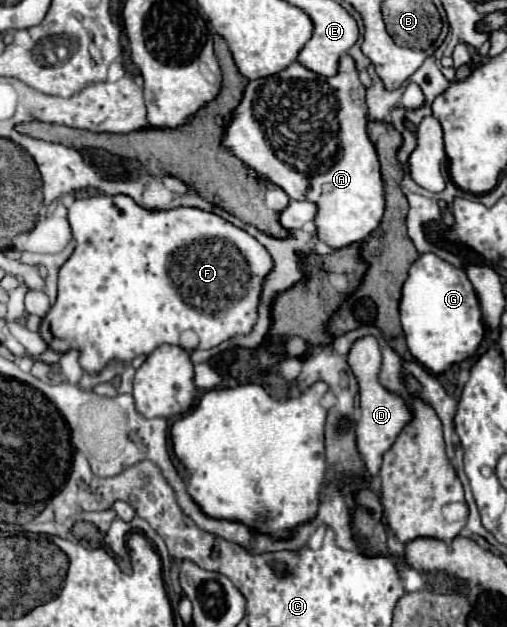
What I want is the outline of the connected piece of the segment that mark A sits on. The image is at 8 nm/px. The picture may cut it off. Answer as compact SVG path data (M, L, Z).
M350 55L340 59L336 77L310 73L310 69L296 61L274 77L248 83L244 99L224 135L224 143L244 165L282 187L290 199L314 201L318 205L318 239L340 249L366 239L378 227L384 213L382 173L378 169L378 153L374 153L374 143L366 133L366 123L366 87L360 83L356 63Z

